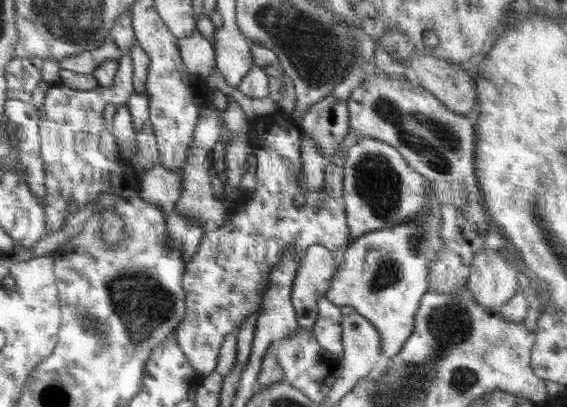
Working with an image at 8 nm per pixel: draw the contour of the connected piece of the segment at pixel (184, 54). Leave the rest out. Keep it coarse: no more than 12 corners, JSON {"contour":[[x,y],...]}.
{"contour":[[195,32],[177,47],[188,72],[207,77],[215,48]]}

